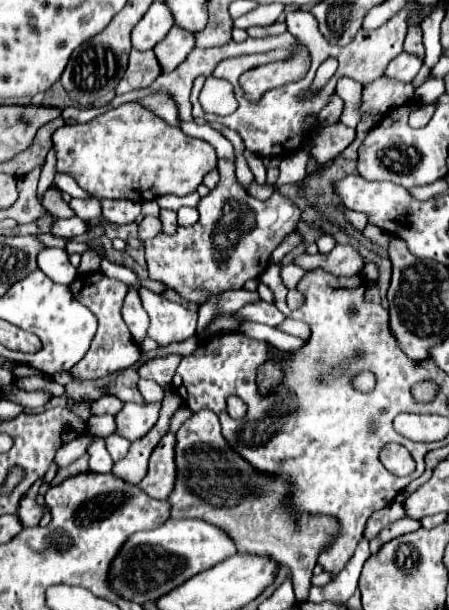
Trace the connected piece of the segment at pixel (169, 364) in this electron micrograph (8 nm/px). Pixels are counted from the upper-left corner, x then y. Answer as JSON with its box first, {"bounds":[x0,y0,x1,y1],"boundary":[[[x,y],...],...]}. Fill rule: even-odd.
{"bounds":[138,354,180,390],"boundary":[[[166,354],[166,356],[152,358],[152,360],[148,360],[146,364],[142,364],[142,366],[138,368],[138,374],[140,374],[140,378],[154,380],[154,382],[158,382],[164,390],[168,390],[170,384],[172,384],[174,370],[178,368],[178,364],[180,364],[180,354]]]}

